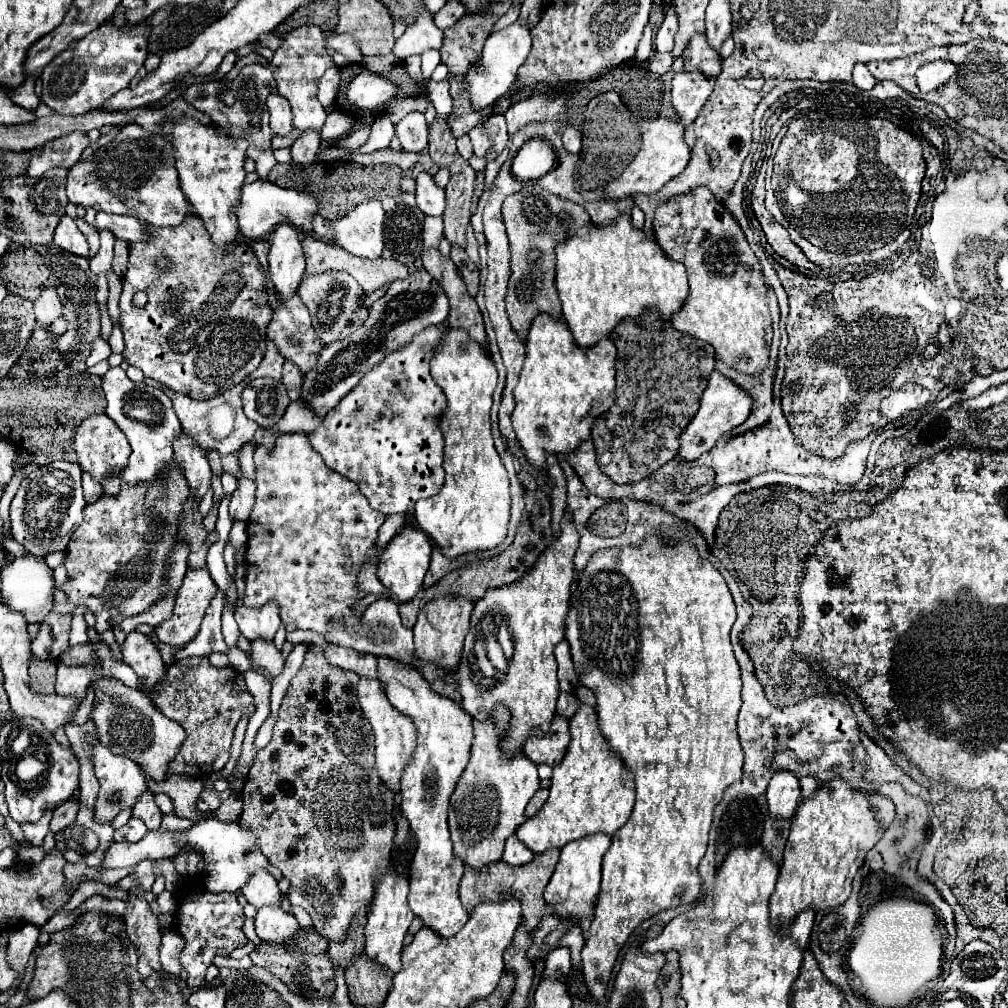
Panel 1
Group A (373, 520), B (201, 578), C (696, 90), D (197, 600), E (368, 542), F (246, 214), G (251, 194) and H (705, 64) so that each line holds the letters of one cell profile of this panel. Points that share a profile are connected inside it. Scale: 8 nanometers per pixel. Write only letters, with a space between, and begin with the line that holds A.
A E
B D
C
F G
H

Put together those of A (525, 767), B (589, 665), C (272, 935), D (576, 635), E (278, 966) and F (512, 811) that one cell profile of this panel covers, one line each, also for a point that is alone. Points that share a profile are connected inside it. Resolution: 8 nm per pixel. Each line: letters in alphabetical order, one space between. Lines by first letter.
A F
B D
C
E

